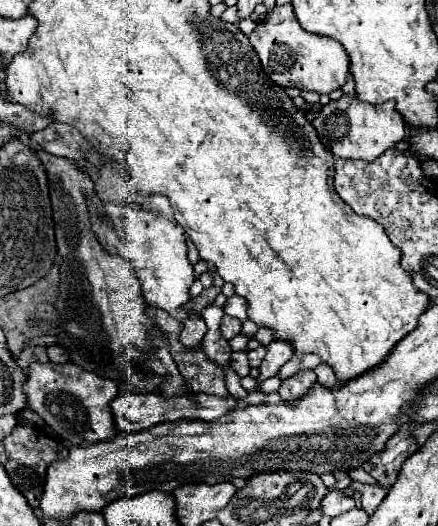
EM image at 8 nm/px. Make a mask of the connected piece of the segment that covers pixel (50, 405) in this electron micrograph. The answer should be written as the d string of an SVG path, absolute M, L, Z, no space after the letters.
M33 362L29 364L27 382L23 384L27 392L27 404L35 410L51 428L57 432L65 446L75 446L81 442L103 442L117 434L109 402L119 394L119 382L111 378L101 378L75 362L55 364L55 362Z

